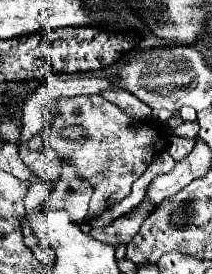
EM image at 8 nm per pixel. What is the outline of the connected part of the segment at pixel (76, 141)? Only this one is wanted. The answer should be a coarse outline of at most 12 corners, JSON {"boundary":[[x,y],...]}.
{"boundary":[[101,95],[53,101],[43,149],[91,183],[91,217],[131,193],[167,129]]}

